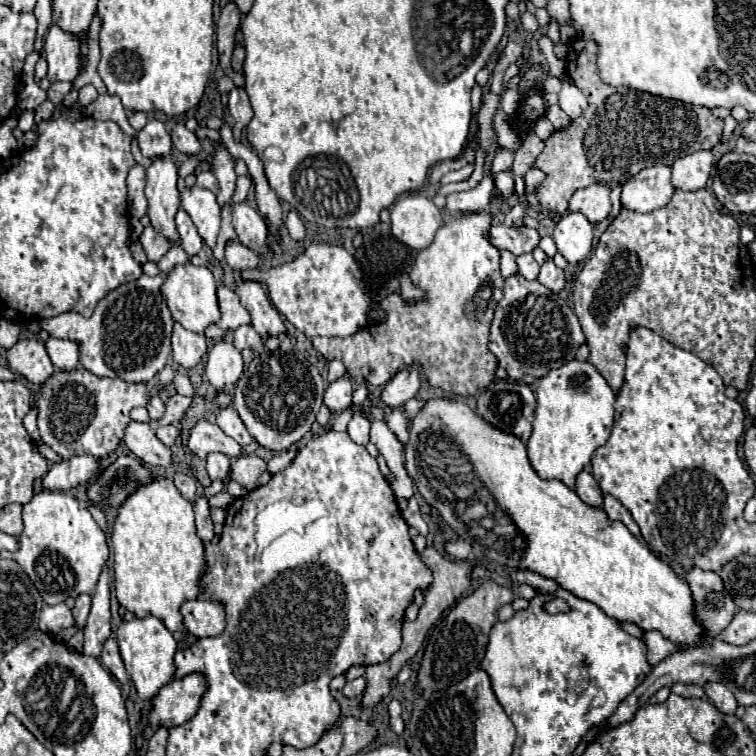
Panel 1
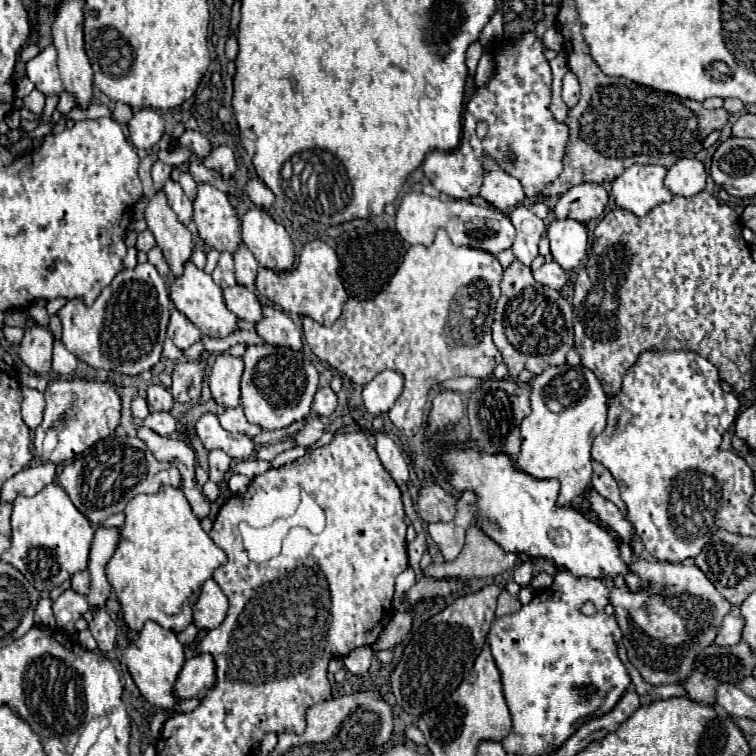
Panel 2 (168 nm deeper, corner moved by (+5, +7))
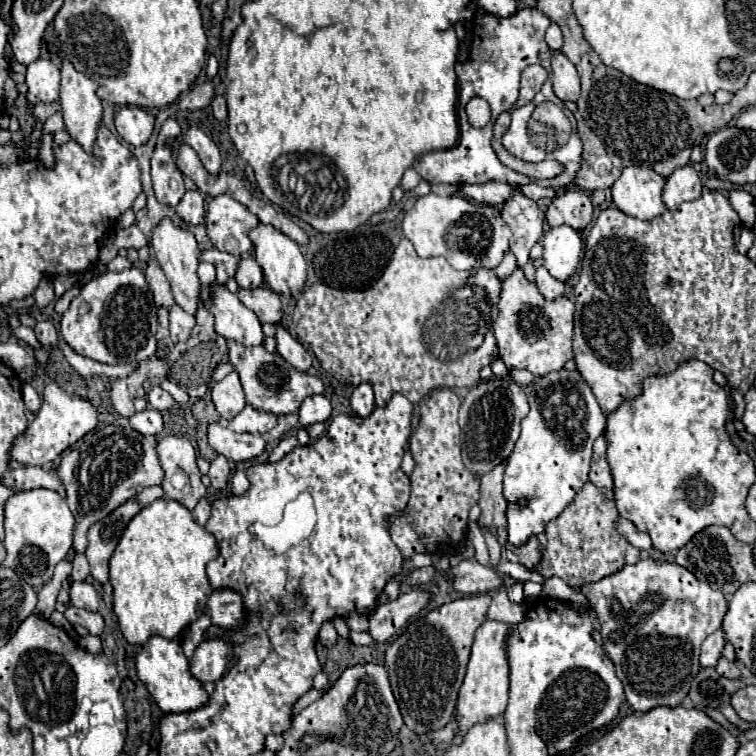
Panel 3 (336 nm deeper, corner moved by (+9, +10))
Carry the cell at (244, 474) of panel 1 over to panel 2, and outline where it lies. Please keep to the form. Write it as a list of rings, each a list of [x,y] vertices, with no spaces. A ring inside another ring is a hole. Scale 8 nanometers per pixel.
[[[289,437],[289,439],[281,441],[281,443],[263,445],[263,447],[259,447],[259,449],[255,451],[255,459],[271,461],[271,459],[275,459],[279,453],[283,453],[283,451],[287,451],[287,449],[291,449],[291,447],[295,447],[295,439],[293,439],[293,437]]]

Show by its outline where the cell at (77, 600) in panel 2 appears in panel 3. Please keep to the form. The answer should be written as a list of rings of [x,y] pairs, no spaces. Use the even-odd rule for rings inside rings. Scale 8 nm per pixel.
[[[75,582],[69,596],[77,608],[85,608],[89,612],[97,612],[99,608],[99,594],[91,582]]]

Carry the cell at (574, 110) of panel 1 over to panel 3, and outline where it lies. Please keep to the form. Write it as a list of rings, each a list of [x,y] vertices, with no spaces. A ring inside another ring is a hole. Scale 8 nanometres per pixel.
[[[557,52],[553,56],[551,64],[553,64],[553,90],[555,90],[555,94],[561,100],[577,102],[579,94],[581,94],[577,68],[561,52]]]

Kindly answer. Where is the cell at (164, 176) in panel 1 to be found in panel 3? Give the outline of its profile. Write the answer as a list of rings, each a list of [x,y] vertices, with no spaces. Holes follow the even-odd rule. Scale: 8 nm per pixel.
[[[169,218],[161,220],[159,226],[155,228],[153,236],[151,236],[151,242],[149,242],[157,262],[161,264],[169,284],[171,284],[171,292],[173,292],[173,298],[175,302],[189,314],[195,314],[197,308],[199,308],[199,302],[201,302],[201,284],[199,284],[199,278],[197,278],[197,266],[199,266],[199,248],[197,248],[197,242],[195,242],[195,236],[181,228],[181,226],[175,226]]]

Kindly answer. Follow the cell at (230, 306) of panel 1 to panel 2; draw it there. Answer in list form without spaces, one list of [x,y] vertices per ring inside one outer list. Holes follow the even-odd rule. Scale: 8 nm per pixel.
[[[233,285],[223,289],[225,305],[231,313],[235,313],[239,319],[245,319],[249,323],[257,323],[261,319],[261,303],[255,293],[251,293],[243,285]]]

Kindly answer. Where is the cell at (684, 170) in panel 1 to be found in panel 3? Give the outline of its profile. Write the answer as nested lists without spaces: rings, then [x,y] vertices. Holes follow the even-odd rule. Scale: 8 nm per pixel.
[[[681,166],[677,168],[665,182],[663,188],[663,202],[667,206],[667,210],[675,210],[679,208],[683,202],[689,200],[697,200],[701,196],[701,180],[699,174],[693,166]]]

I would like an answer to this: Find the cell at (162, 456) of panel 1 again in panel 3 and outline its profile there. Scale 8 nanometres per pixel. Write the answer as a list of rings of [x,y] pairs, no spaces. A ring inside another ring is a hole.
[[[165,436],[157,442],[157,456],[163,466],[163,490],[165,494],[193,510],[197,500],[205,496],[205,486],[201,482],[201,472],[197,468],[195,448],[187,438]]]

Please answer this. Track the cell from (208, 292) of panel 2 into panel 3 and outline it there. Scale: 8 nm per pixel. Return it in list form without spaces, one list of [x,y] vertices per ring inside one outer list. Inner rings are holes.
[[[211,284],[209,290],[215,292],[215,296],[207,302],[211,304],[211,312],[215,316],[217,334],[245,346],[261,346],[265,342],[265,334],[255,312],[245,308],[225,286]]]

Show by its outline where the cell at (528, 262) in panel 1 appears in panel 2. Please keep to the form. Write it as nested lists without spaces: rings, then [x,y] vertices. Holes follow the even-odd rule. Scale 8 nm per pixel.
[[[517,205],[511,211],[509,217],[511,217],[511,221],[513,221],[515,229],[517,229],[517,239],[515,239],[513,247],[511,247],[511,251],[515,253],[515,257],[523,265],[531,267],[533,259],[537,257],[539,239],[545,233],[545,223],[537,215],[533,215],[529,211],[529,207],[525,207],[525,205]]]

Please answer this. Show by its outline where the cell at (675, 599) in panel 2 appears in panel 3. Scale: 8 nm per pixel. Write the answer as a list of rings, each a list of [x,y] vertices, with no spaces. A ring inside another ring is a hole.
[[[651,558],[647,560],[639,560],[637,564],[629,564],[625,566],[623,570],[619,570],[617,574],[611,574],[611,576],[605,576],[603,580],[595,582],[595,584],[585,584],[579,588],[579,592],[583,596],[587,596],[589,600],[589,606],[591,610],[597,614],[597,620],[601,624],[601,638],[603,638],[603,648],[607,652],[607,656],[611,658],[611,662],[615,664],[615,674],[619,676],[619,680],[623,682],[623,688],[625,688],[625,698],[627,698],[627,704],[631,706],[631,710],[635,712],[647,712],[651,708],[657,708],[657,706],[667,706],[667,708],[675,708],[683,702],[683,698],[687,696],[689,692],[689,686],[691,686],[691,680],[697,676],[699,672],[699,648],[703,644],[703,640],[711,634],[711,632],[717,632],[721,628],[721,622],[723,622],[723,616],[727,612],[727,600],[725,596],[719,592],[719,590],[713,590],[709,584],[705,582],[699,582],[689,570],[681,568],[679,564],[675,562],[655,562]]]

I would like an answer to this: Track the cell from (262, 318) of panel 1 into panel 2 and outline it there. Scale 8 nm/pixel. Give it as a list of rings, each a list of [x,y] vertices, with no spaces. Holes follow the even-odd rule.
[[[263,303],[263,319],[255,323],[255,331],[269,345],[301,349],[301,331],[285,311],[269,303]]]

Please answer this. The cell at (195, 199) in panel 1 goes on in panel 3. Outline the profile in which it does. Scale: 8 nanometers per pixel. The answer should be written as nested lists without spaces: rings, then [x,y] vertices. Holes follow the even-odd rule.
[[[215,196],[207,202],[207,234],[221,252],[235,256],[253,254],[249,232],[257,224],[257,216],[231,196]]]

